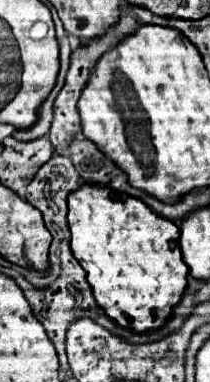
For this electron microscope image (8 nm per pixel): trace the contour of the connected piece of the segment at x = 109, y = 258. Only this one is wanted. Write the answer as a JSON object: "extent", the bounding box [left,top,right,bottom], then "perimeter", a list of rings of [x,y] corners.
{"extent":[69,184,189,332],"perimeter":[[[83,184],[69,194],[69,228],[71,228],[71,252],[87,272],[93,296],[97,304],[119,326],[145,332],[159,328],[171,316],[173,306],[181,300],[187,286],[189,268],[183,262],[179,250],[179,228],[173,220],[155,216],[147,204],[133,196],[119,196],[111,188],[99,188],[99,184]]]}

